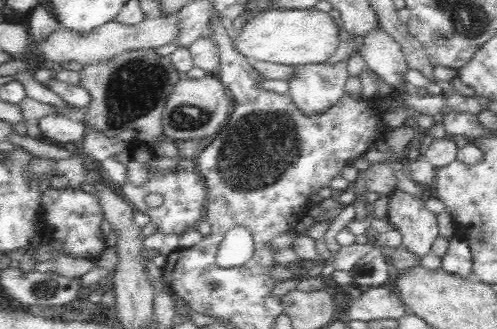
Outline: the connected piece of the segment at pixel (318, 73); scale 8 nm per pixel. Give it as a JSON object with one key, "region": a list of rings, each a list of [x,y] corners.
{"region":[[[346,61],[296,68],[298,73],[289,83],[290,94],[294,105],[304,116],[313,118],[326,113],[345,95],[346,80],[349,78]]]}

